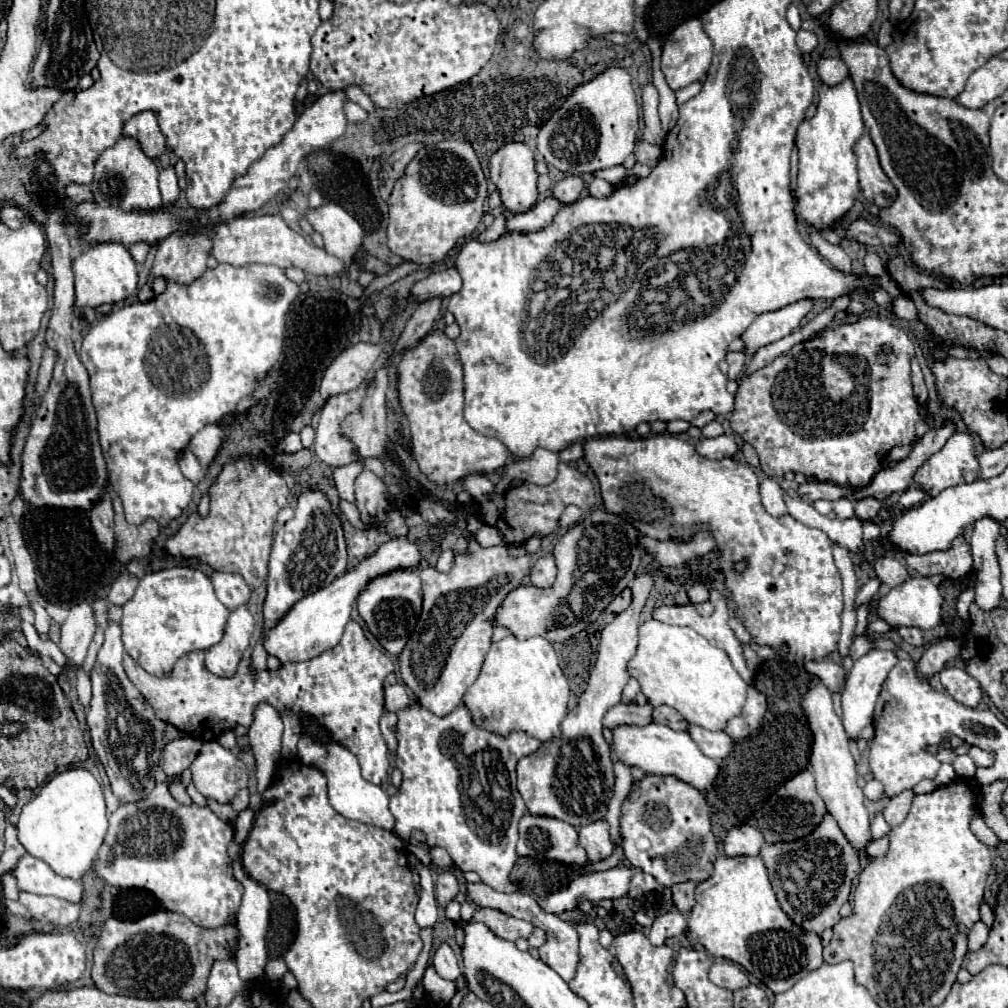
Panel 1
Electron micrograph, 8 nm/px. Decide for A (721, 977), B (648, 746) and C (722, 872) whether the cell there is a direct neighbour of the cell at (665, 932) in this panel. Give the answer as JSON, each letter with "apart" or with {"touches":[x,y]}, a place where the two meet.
{"A":"apart","B":"apart","C":{"touches":[687,924]}}

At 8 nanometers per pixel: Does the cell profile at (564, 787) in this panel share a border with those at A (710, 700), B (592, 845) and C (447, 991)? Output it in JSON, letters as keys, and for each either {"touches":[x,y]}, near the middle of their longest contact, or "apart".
{"A":{"touches":[635,651]},"B":{"touches":[590,822]},"C":"apart"}

